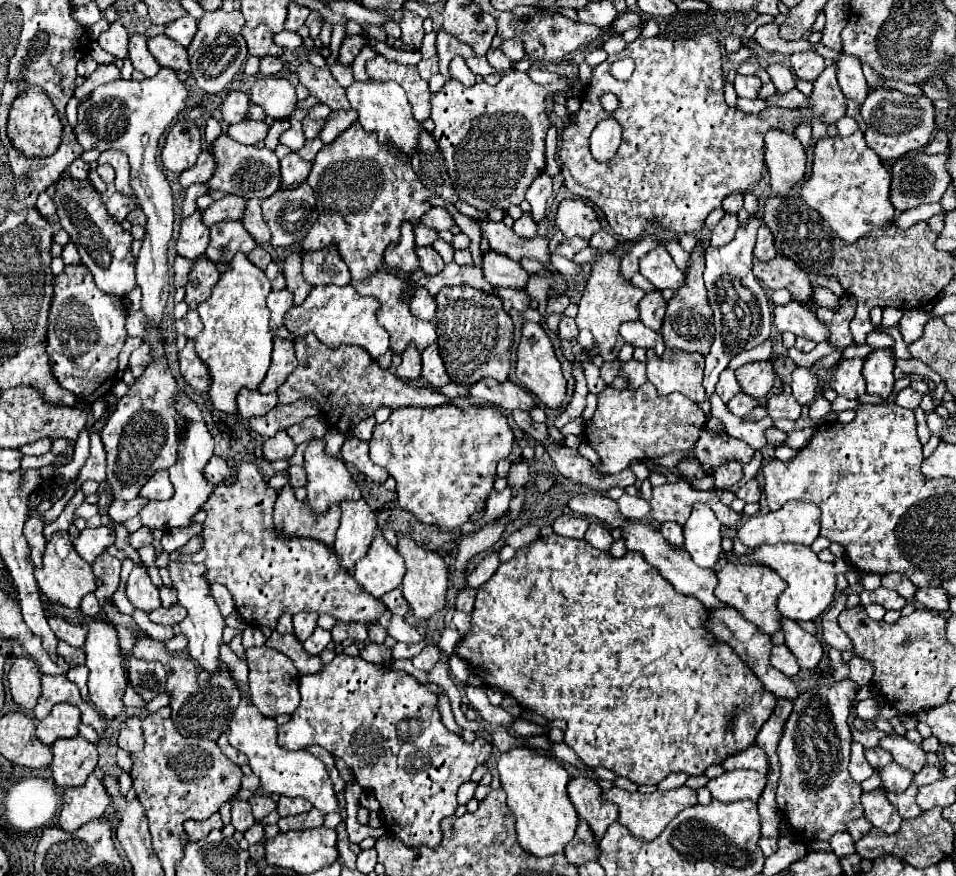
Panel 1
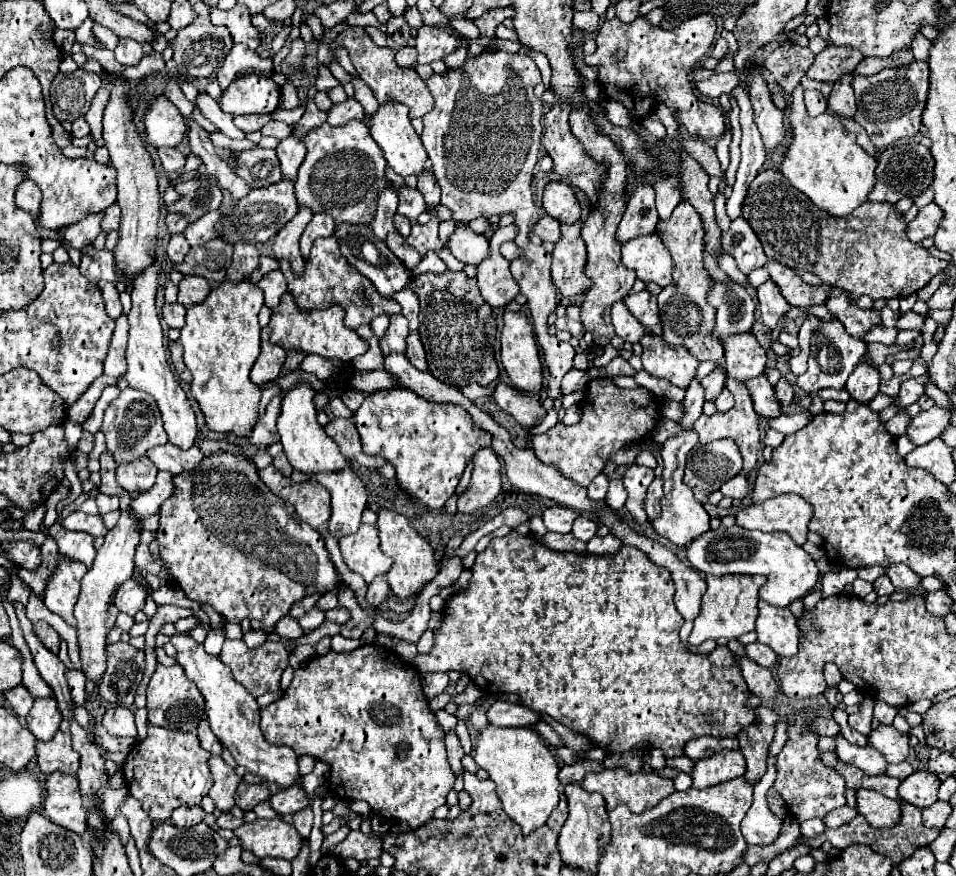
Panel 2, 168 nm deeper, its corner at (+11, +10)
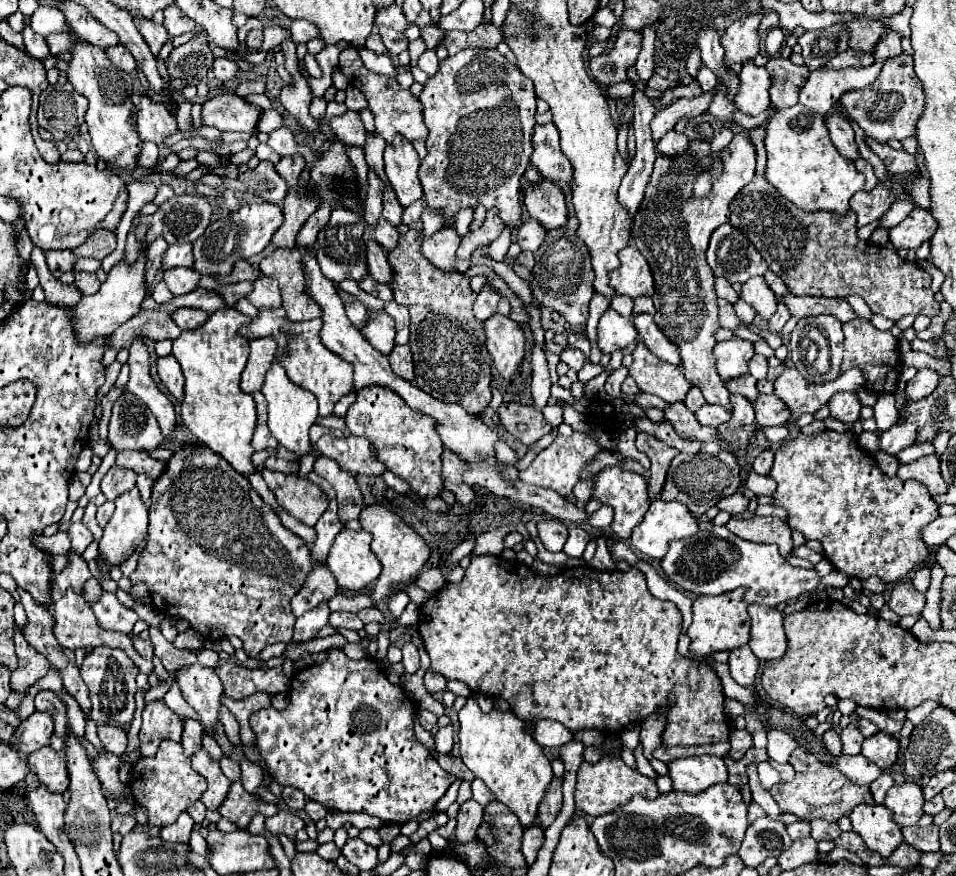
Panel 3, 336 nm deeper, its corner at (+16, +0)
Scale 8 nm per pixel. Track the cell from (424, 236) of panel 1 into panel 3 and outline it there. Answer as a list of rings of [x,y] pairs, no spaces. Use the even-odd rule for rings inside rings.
[[[380,217],[380,223],[376,229],[366,229],[364,233],[364,239],[374,239],[378,241],[384,249],[392,251],[398,247],[398,229],[392,227],[392,223],[388,223],[384,217]]]

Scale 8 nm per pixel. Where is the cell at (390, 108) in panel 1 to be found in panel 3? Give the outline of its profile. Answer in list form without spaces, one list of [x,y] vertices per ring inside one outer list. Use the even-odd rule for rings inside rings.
[[[396,135],[394,143],[388,143],[384,149],[384,165],[390,185],[402,207],[412,205],[422,197],[422,187],[418,179],[420,159],[416,149],[404,135]]]

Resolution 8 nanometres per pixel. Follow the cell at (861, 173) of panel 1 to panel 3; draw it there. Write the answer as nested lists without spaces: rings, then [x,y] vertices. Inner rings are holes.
[[[802,105],[774,111],[770,119],[776,131],[770,131],[768,121],[768,133],[764,139],[768,153],[766,179],[802,211],[832,211],[846,215],[850,211],[850,197],[864,189],[866,177],[854,167],[854,161],[838,153],[832,139],[828,139],[828,129],[818,117],[820,115],[808,111]]]

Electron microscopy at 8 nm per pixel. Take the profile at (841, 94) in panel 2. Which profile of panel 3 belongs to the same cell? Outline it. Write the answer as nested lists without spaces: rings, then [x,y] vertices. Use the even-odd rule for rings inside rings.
[[[834,113],[834,115],[826,115],[826,127],[830,131],[832,143],[836,145],[836,149],[848,157],[848,159],[856,159],[858,157],[858,147],[854,143],[854,129],[850,125],[850,119],[844,113]]]

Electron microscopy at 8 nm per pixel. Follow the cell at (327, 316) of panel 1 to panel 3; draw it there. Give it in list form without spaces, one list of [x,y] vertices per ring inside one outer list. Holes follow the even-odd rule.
[[[262,309],[256,319],[252,319],[250,327],[246,327],[246,337],[268,337],[272,335],[278,343],[278,361],[286,369],[288,377],[298,383],[300,387],[308,389],[310,393],[316,395],[318,405],[320,405],[320,415],[332,415],[336,401],[352,391],[352,363],[344,361],[340,355],[332,353],[330,349],[324,347],[320,339],[320,327],[322,319],[310,319],[302,323],[292,323],[286,317],[286,311],[280,309]]]

